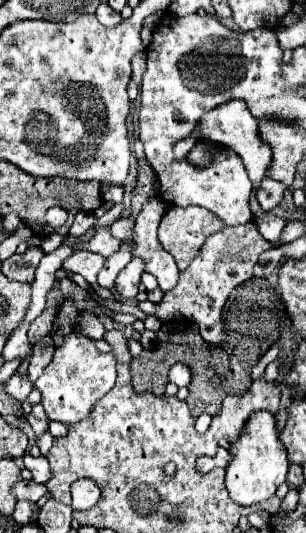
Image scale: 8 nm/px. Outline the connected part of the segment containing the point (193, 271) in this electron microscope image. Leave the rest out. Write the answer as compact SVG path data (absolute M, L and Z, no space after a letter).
M244 223L238 227L224 227L220 233L214 233L208 237L196 259L188 265L186 271L180 273L180 281L172 291L166 291L162 301L156 303L156 317L160 321L174 319L176 313L184 315L188 321L194 321L200 325L200 333L204 341L218 345L226 341L226 333L222 327L222 307L234 287L248 281L252 277L252 267L256 265L260 253L268 251L272 243L268 243L264 237L260 237L260 231L256 229L256 223Z

